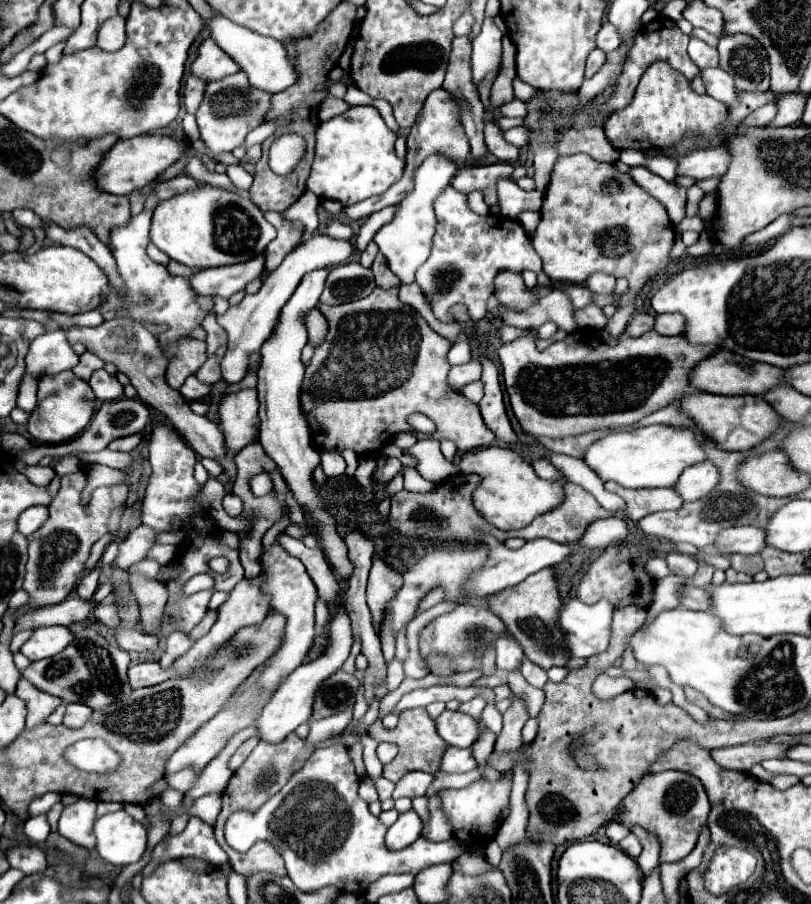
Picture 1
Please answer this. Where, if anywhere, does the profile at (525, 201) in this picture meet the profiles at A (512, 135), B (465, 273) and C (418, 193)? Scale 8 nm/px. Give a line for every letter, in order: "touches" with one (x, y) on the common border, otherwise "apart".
A: apart
B: touches (505, 216)
C: apart

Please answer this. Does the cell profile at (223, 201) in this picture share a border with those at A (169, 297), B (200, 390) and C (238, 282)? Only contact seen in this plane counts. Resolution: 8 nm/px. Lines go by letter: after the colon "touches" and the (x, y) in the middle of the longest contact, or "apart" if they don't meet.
A: touches (150, 225)
B: apart
C: touches (230, 264)

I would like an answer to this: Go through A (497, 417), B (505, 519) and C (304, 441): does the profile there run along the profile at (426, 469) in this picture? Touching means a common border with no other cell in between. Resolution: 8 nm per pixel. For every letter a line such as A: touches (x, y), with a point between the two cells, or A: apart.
A: apart
B: touches (457, 467)
C: apart

